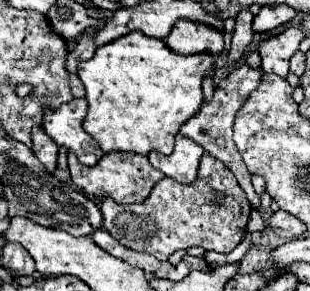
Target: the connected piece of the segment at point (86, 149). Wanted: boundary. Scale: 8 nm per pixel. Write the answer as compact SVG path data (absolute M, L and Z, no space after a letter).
M73 99L57 109L45 109L43 129L59 147L73 151L83 165L95 165L101 159L103 151L99 149L97 141L89 137L81 127L85 113L85 99Z

